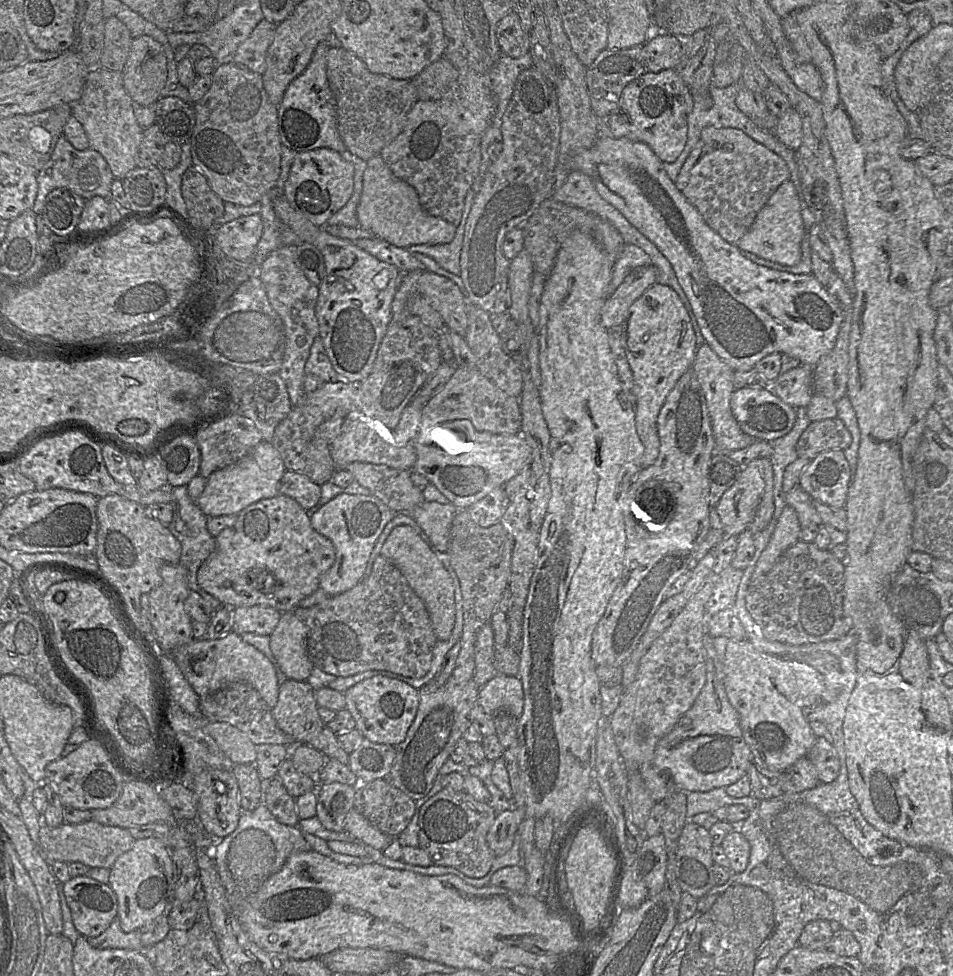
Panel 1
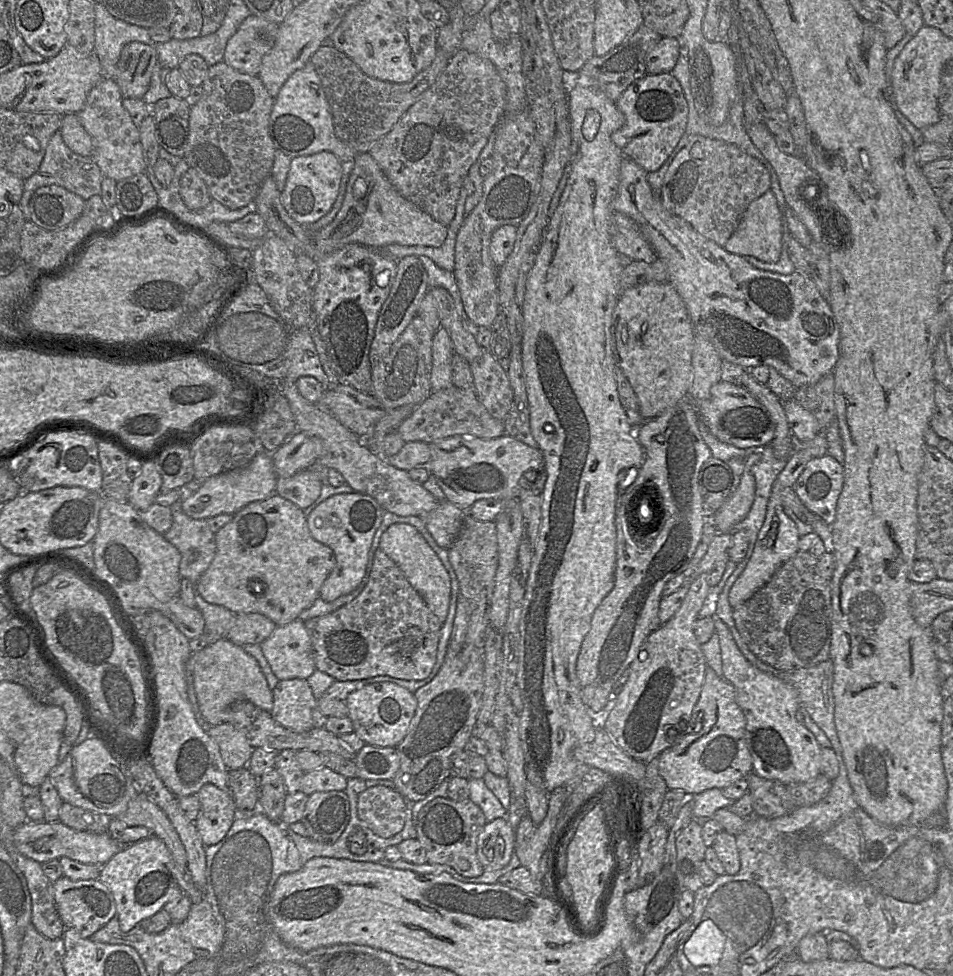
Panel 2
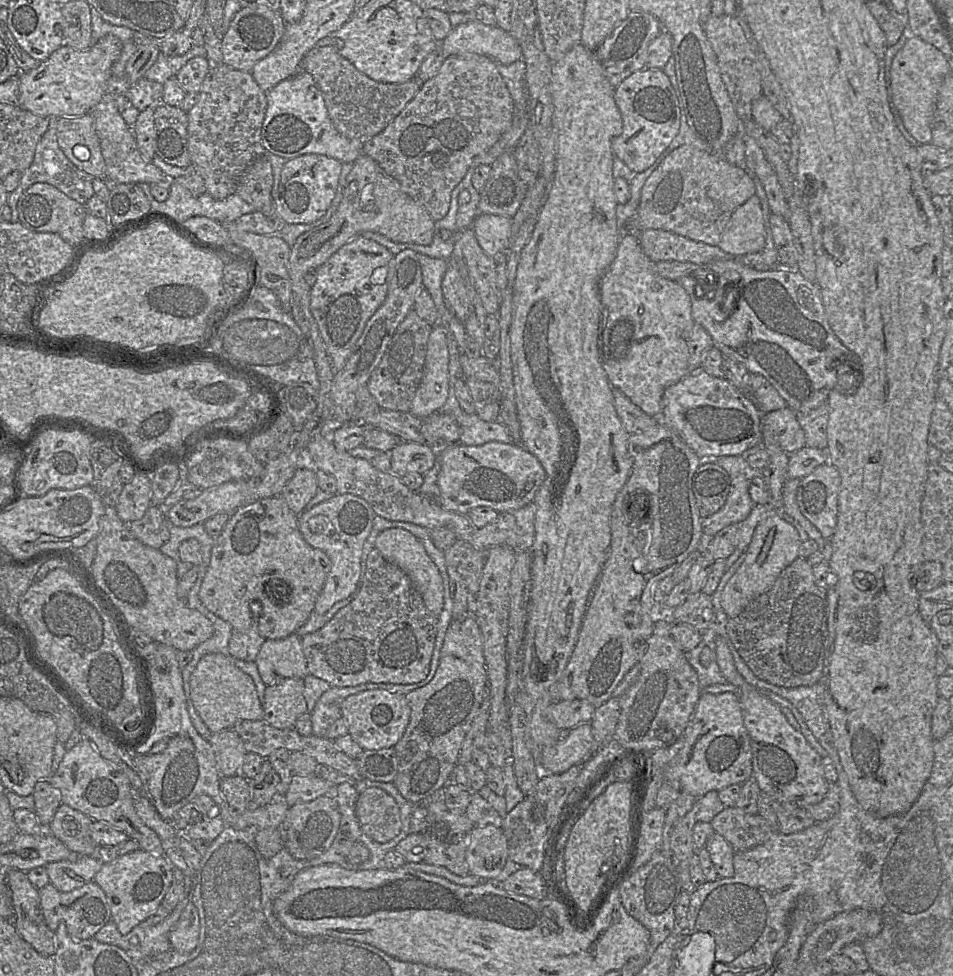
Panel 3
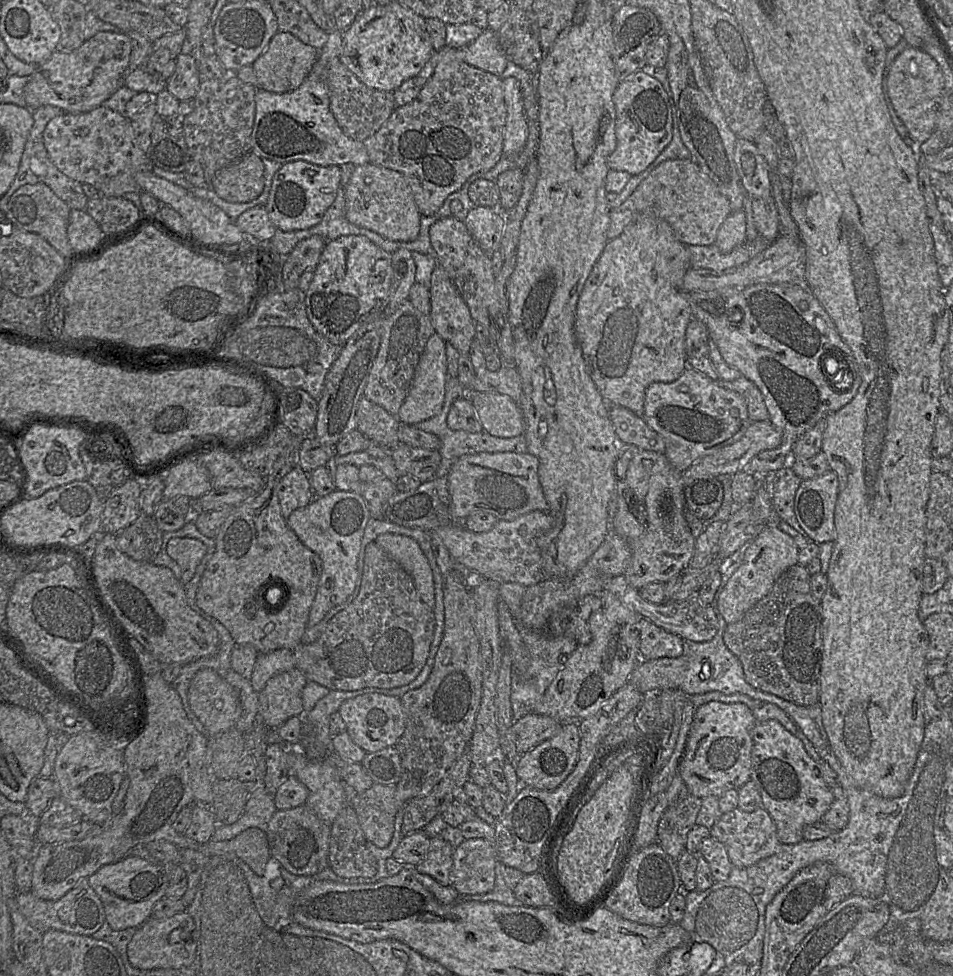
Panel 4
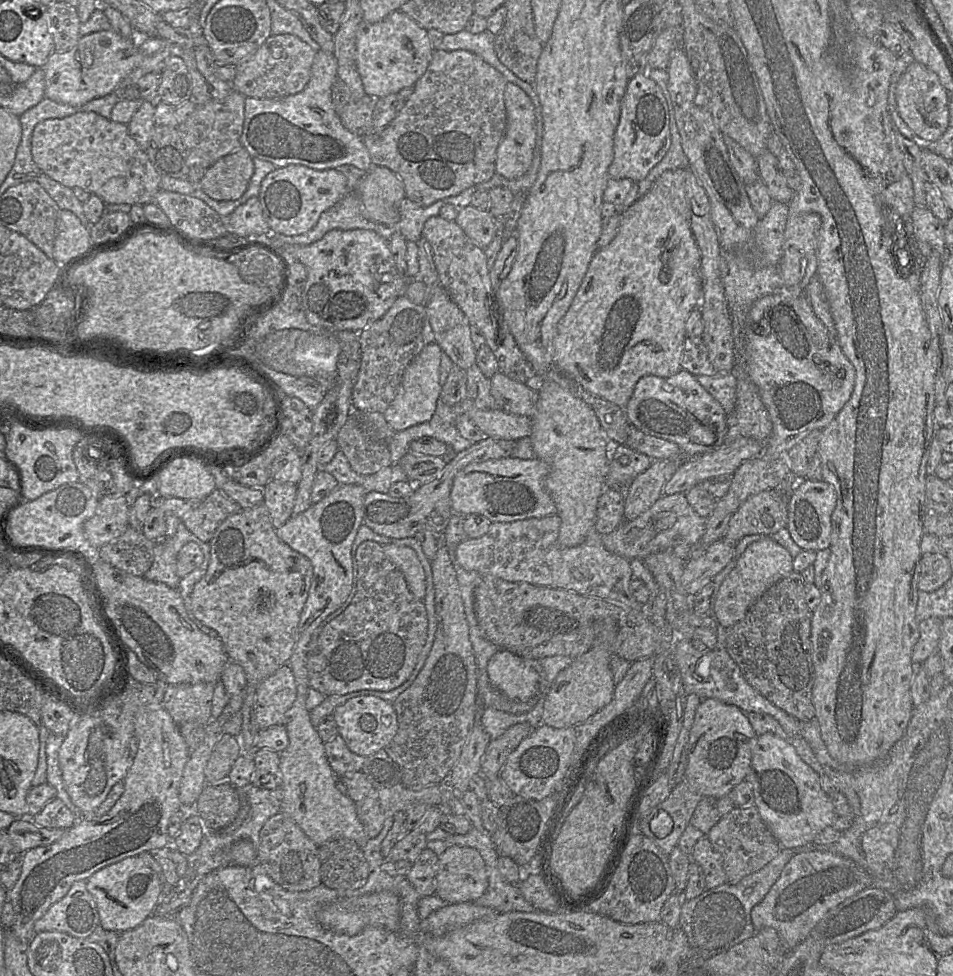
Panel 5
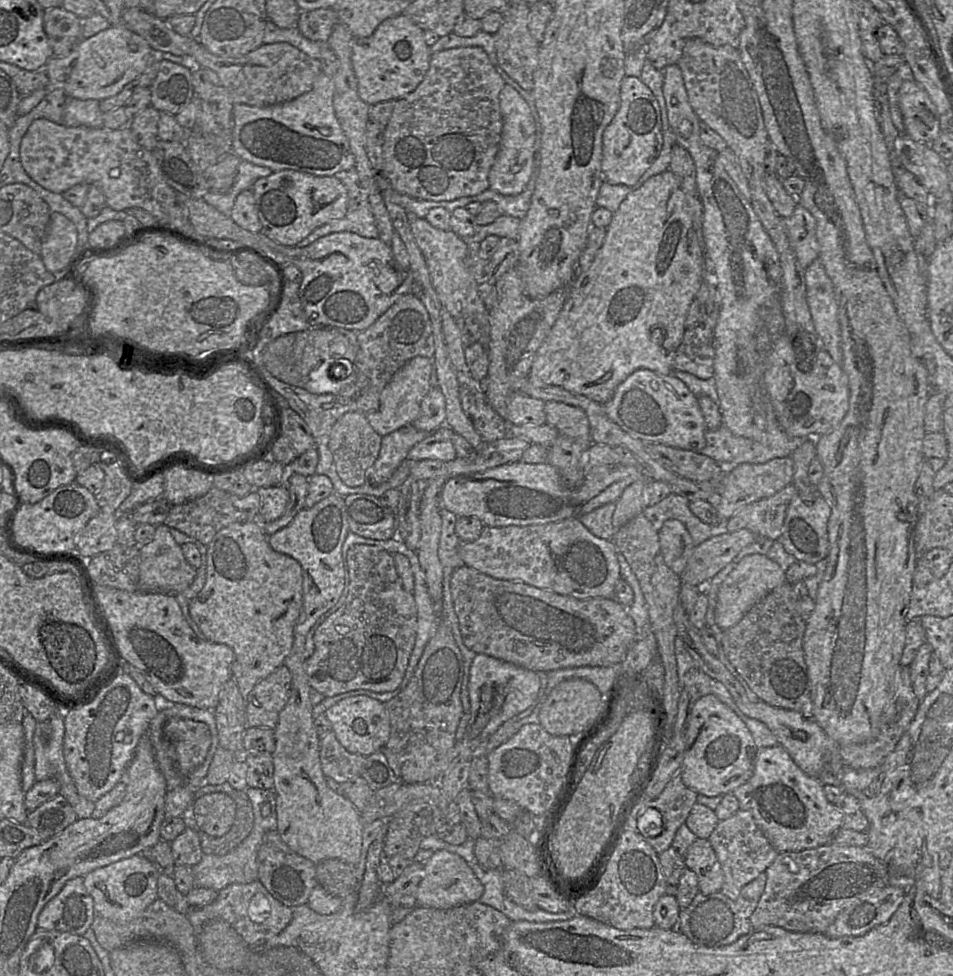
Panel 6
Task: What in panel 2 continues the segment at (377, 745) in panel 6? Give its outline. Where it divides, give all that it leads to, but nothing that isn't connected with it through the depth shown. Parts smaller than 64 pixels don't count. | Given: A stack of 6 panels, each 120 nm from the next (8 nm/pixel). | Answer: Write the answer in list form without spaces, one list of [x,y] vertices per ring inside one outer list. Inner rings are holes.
[[[376,682],[351,692],[345,699],[353,732],[365,744],[396,747],[405,737],[417,708],[412,692],[392,682]]]

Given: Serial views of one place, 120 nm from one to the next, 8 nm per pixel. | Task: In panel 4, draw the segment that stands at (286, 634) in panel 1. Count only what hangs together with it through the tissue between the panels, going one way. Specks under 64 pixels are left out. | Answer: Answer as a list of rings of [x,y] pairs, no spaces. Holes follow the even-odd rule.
[[[279,649],[269,653],[258,654],[250,683],[260,693],[267,681],[274,675],[295,668],[295,650]]]

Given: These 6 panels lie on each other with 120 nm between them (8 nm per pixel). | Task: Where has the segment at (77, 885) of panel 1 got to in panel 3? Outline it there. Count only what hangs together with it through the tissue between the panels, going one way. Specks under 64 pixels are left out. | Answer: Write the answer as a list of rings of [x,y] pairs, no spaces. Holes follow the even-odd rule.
[[[93,881],[70,892],[61,892],[49,883],[39,889],[39,898],[47,926],[55,931],[58,926],[64,925],[68,934],[75,940],[93,938],[111,919],[107,897],[99,885]]]

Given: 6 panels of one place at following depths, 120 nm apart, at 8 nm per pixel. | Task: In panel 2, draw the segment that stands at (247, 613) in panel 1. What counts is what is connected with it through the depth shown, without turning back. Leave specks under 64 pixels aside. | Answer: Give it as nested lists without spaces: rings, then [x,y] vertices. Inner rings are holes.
[[[240,614],[236,616],[235,624],[226,638],[241,647],[247,644],[261,644],[272,634],[276,626],[272,620],[262,614]]]

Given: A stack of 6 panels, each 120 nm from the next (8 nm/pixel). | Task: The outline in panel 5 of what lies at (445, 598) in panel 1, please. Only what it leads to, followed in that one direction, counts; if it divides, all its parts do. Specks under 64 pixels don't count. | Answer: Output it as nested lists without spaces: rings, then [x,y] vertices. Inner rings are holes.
[[[395,544],[382,546],[386,557],[403,573],[408,589],[423,601],[426,593],[425,572],[415,551]]]

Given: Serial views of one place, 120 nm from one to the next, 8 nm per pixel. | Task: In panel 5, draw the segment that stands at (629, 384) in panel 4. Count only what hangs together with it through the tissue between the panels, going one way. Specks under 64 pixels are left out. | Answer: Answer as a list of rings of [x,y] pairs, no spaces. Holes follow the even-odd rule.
[[[654,185],[634,203],[620,210],[620,225],[614,239],[593,255],[583,281],[567,312],[558,323],[553,341],[553,361],[556,369],[573,380],[584,391],[604,398],[622,408],[630,400],[638,380],[646,375],[671,377],[681,370],[681,357],[686,339],[686,320],[695,308],[699,308],[702,296],[700,252],[686,217],[674,207],[666,189],[654,189]]]

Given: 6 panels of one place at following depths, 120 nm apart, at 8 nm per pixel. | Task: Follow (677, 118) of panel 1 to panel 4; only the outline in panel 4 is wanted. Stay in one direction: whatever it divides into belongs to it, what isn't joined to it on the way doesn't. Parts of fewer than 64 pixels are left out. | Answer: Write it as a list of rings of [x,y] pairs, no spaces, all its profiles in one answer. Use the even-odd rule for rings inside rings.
[[[645,71],[619,82],[613,101],[616,109],[616,147],[607,159],[610,170],[638,175],[657,158],[672,139],[672,106],[662,84]]]

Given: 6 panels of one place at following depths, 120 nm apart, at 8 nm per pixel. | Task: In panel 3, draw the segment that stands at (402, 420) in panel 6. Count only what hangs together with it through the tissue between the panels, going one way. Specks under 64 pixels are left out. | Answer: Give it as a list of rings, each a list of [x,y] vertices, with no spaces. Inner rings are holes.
[[[437,324],[428,340],[421,383],[412,400],[410,413],[420,419],[438,412],[449,395],[449,349],[445,329]]]

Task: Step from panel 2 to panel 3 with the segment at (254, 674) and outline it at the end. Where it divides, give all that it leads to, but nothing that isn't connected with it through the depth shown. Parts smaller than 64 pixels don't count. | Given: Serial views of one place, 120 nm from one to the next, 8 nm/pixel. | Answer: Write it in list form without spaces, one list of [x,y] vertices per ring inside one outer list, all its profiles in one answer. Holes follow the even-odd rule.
[[[204,655],[190,677],[190,696],[193,705],[211,733],[232,729],[242,720],[262,720],[263,707],[251,676],[232,662],[230,655]]]

